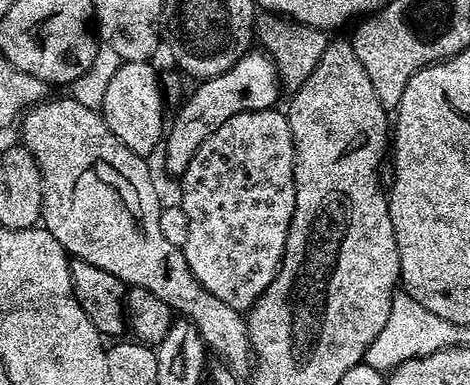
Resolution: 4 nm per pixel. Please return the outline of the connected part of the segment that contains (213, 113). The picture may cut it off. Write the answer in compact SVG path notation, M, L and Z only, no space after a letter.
M264 51L244 53L239 63L235 63L235 67L223 71L223 75L206 77L198 85L201 86L182 103L181 110L174 117L172 114L163 137L165 169L173 179L180 178L181 174L187 171L195 151L199 151L205 140L215 131L219 131L219 127L223 127L227 119L247 111L272 109L278 104L277 69L273 66L273 60L268 53Z

